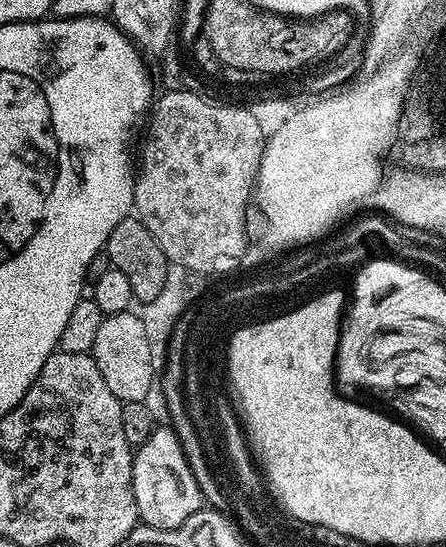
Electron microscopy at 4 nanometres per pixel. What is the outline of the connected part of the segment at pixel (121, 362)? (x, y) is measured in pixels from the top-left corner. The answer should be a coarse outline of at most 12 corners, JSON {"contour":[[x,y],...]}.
{"contour":[[108,314],[95,359],[111,395],[145,400],[155,359],[144,316]]}

